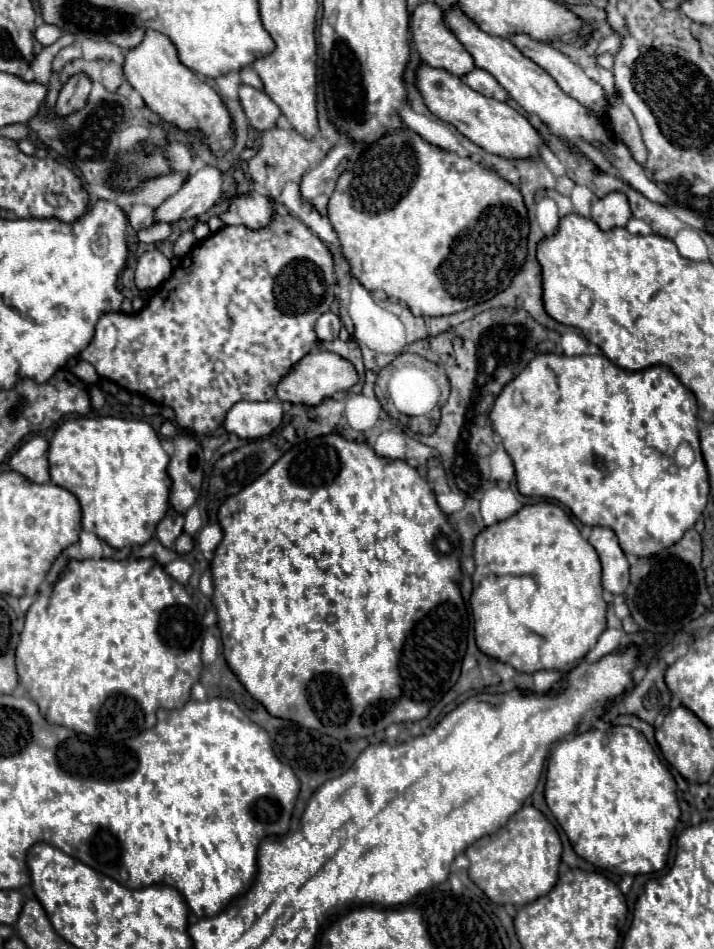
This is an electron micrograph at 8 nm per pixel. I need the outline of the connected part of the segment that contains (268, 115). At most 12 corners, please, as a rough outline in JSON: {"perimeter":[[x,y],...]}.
{"perimeter":[[242,85],[240,103],[256,131],[276,127],[280,109],[264,91]]}

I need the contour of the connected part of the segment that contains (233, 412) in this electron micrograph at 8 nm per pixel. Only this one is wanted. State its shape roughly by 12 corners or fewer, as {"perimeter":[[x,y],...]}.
{"perimeter":[[278,399],[240,401],[224,427],[242,439],[272,433],[282,423]]}

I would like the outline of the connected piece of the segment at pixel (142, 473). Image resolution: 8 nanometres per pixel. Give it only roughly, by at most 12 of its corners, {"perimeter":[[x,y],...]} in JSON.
{"perimeter":[[72,417],[50,481],[82,529],[144,545],[166,515],[168,459],[146,421]]}

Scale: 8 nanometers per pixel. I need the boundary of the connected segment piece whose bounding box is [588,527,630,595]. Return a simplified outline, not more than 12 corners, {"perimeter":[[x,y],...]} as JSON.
{"perimeter":[[608,527],[588,539],[602,563],[602,587],[624,593],[628,560]]}

